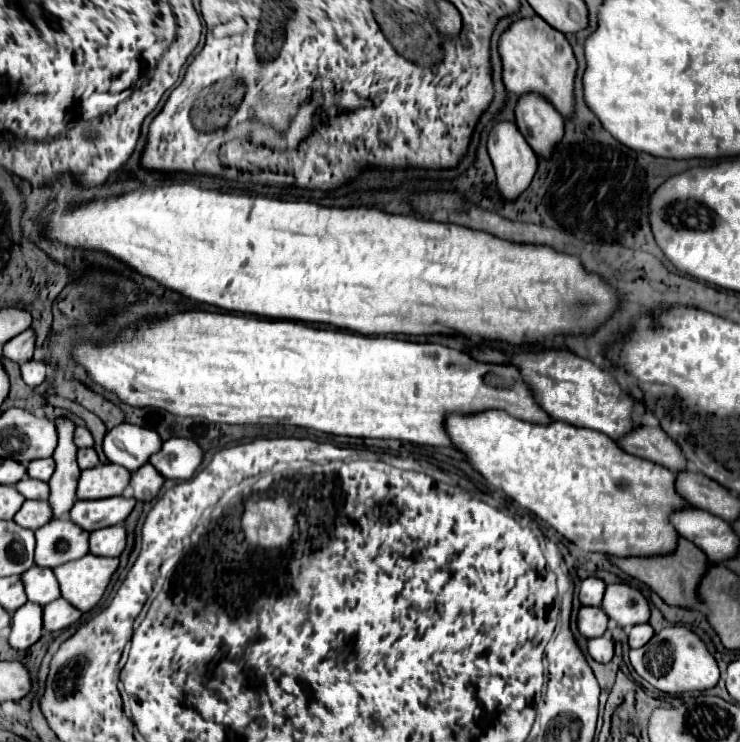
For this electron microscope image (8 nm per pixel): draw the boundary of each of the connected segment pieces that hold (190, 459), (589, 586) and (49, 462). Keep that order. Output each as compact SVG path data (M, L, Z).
M172 437L164 441L162 449L150 457L150 463L166 479L190 479L202 463L204 451L192 439Z
M596 577L584 579L582 587L580 587L582 605L600 605L602 597L604 597L604 589L606 589L606 585L602 579L596 579Z
M34 459L32 463L28 463L28 475L32 479L40 479L40 481L48 481L52 477L54 471L54 459Z

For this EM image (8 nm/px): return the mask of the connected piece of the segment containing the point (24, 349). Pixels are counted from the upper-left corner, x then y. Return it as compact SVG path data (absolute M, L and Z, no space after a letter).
M26 329L24 333L12 337L4 345L4 357L12 359L16 363L24 363L24 361L32 359L34 345L36 345L36 333L34 333L34 329Z

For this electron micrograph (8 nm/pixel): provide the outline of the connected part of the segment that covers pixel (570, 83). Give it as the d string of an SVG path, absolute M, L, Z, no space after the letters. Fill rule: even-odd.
M520 19L510 25L510 29L500 37L498 43L502 59L502 79L506 91L522 97L526 93L540 93L544 99L552 101L554 109L568 119L574 113L574 79L578 71L576 57L568 39L552 29L544 19Z

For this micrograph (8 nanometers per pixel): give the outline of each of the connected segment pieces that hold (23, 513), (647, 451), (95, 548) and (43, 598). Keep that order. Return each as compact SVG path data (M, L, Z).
M26 501L20 507L20 511L14 515L14 521L20 527L36 531L42 525L46 525L52 517L54 517L54 513L52 513L52 507L48 501Z
M638 427L630 435L622 437L618 445L632 455L664 465L674 473L682 473L688 467L688 459L682 455L676 441L670 439L660 427Z
M112 525L90 533L90 553L100 557L120 557L126 547L126 527Z
M32 567L22 575L22 581L24 581L24 587L26 587L28 601L32 601L32 603L38 603L38 605L44 607L50 601L60 597L58 581L56 581L52 569Z

